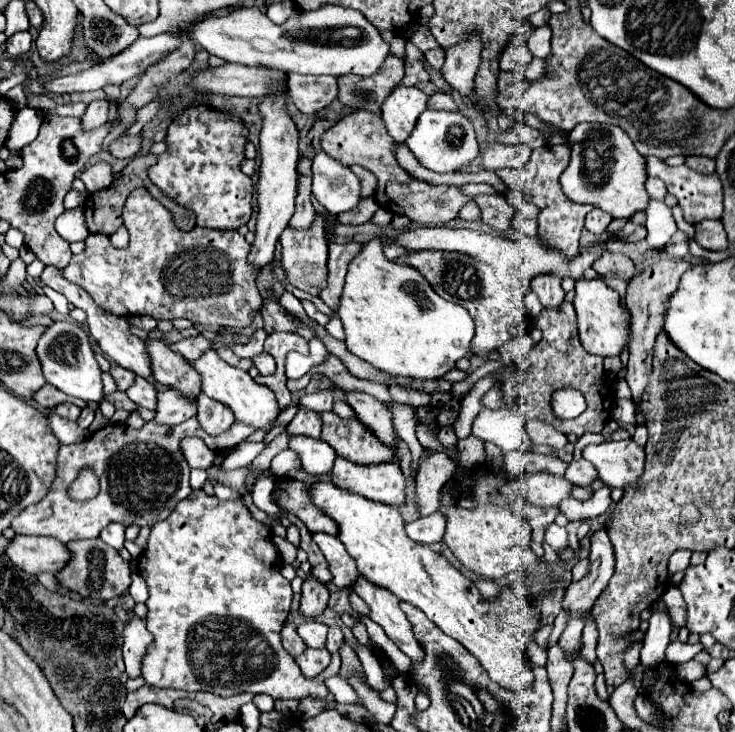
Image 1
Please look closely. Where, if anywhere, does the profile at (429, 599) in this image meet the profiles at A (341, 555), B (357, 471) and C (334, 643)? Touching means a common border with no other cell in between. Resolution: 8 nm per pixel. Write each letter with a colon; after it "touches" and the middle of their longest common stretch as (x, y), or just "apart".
A: touches (348, 553)
B: touches (363, 495)
C: apart

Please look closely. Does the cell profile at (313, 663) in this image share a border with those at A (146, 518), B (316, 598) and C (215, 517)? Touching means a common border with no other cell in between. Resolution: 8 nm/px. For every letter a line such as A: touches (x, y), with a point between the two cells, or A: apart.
A: apart
B: apart
C: touches (316, 675)

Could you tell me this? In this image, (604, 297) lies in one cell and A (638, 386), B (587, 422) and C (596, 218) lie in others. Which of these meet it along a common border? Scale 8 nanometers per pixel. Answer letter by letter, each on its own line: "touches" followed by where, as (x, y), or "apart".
A: touches (628, 325)
B: touches (579, 338)
C: apart

